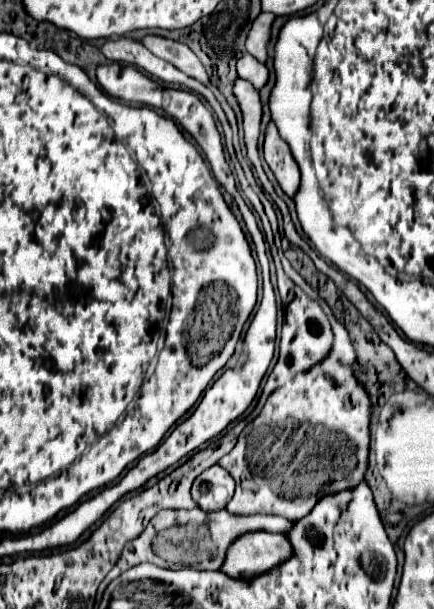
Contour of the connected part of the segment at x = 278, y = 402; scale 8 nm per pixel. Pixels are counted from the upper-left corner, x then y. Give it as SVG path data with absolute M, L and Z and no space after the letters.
M330 308L326 314L334 328L330 356L278 388L266 400L260 416L246 424L234 450L218 462L236 480L236 494L226 506L232 514L276 514L296 522L308 516L322 496L356 488L366 478L372 402L354 374L356 352L348 330Z

